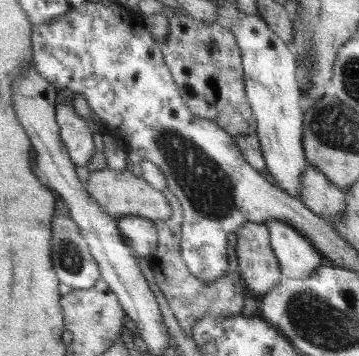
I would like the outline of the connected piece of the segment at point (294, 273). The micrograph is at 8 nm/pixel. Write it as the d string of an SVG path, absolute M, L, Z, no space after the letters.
M266 220L270 229L270 246L285 278L308 278L322 264L322 253L288 222Z

